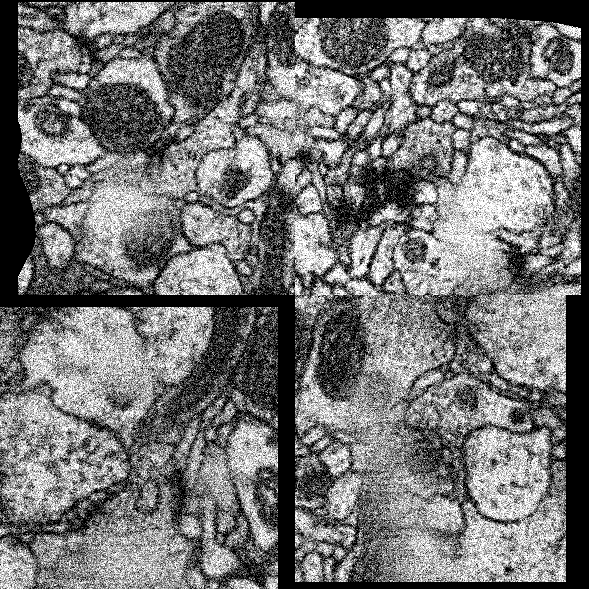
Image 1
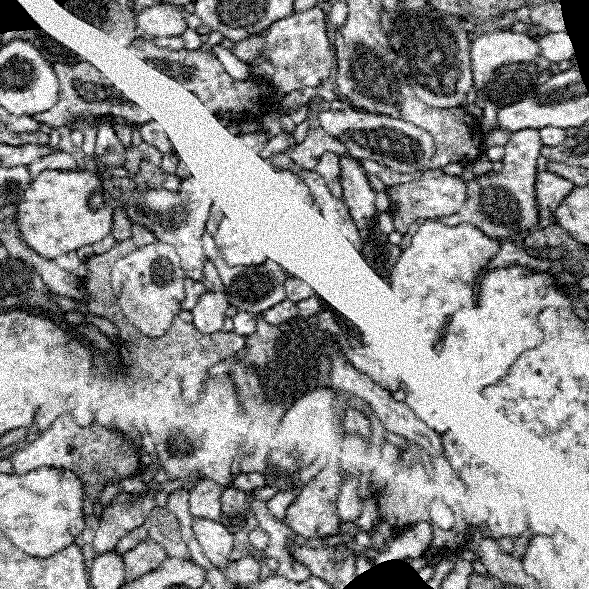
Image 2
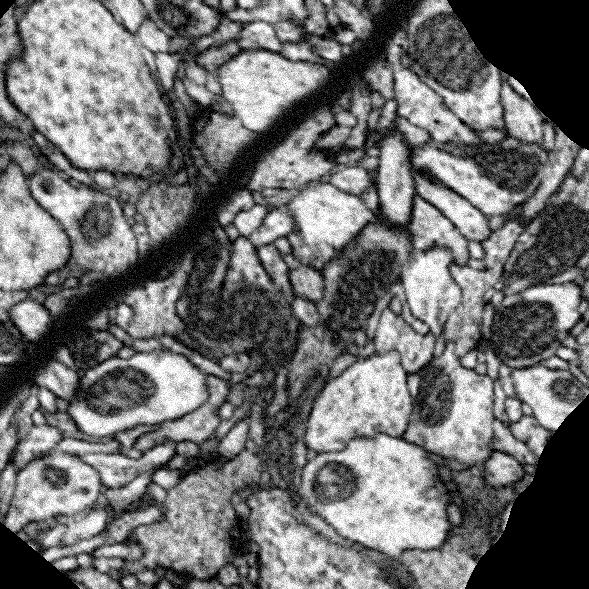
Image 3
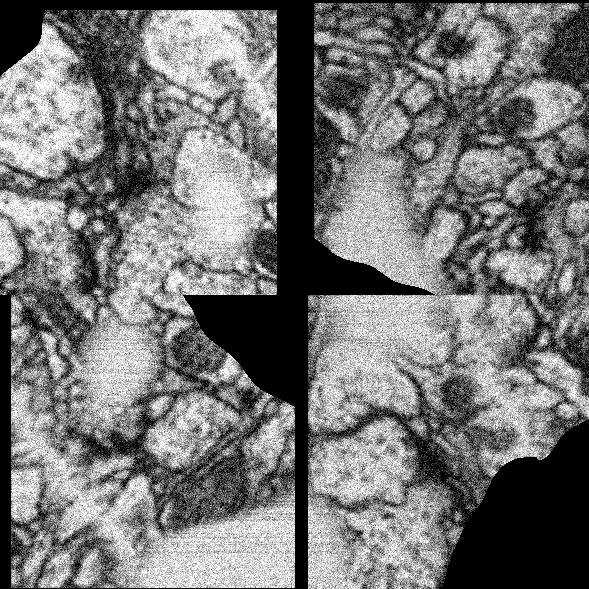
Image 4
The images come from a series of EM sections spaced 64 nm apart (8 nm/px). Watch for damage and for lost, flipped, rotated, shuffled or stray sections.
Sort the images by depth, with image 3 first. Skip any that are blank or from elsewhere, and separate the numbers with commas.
3, 1, 2, 4

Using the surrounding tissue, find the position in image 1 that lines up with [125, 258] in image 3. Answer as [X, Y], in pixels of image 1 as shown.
[426, 401]

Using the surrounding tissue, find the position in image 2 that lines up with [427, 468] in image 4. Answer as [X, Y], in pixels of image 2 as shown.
[554, 284]

